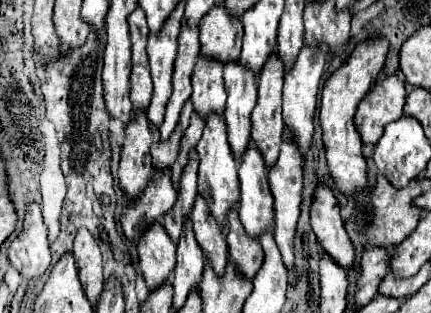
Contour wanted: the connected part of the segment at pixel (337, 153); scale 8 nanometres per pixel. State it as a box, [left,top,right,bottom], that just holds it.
[321,40,387,196]

